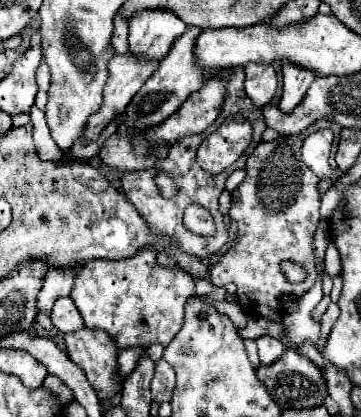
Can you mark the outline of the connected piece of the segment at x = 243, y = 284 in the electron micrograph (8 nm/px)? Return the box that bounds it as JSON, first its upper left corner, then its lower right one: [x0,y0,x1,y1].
[209,121,341,323]

